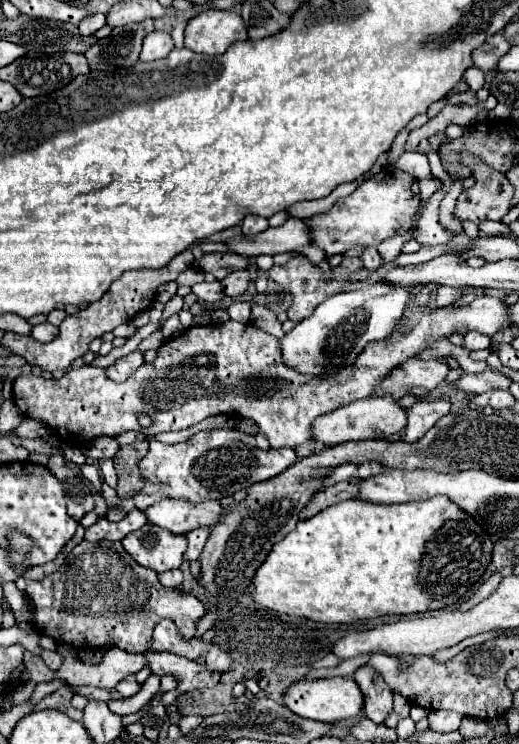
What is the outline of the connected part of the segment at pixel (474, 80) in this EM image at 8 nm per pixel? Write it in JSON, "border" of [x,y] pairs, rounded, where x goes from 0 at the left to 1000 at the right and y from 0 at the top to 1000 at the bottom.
{"border":[[[900,91],[892,105],[896,105],[896,110],[904,113],[904,118],[908,118],[911,124],[923,124],[923,121],[931,118],[934,102],[931,102],[931,97],[927,97],[927,94],[919,94],[919,91]]]}

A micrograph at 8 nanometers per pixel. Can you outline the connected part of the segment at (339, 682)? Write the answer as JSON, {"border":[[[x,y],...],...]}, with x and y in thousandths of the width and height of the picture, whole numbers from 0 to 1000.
{"border":[[[618,911],[618,914],[576,914],[553,925],[545,933],[549,949],[568,957],[572,962],[615,968],[615,970],[645,970],[645,968],[672,968],[696,960],[699,954],[699,933],[680,911]]]}

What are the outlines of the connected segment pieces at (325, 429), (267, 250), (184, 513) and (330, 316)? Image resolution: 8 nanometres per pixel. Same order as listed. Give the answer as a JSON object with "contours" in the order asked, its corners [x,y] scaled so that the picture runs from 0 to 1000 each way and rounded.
{"contours":[[[[719,532],[707,538],[688,538],[684,543],[661,546],[645,554],[626,556],[622,562],[607,565],[603,573],[603,586],[611,594],[626,597],[626,599],[645,599],[657,594],[672,594],[672,591],[711,591],[711,589],[742,589],[750,583],[765,583],[773,578],[780,578],[784,570],[784,551],[773,548],[761,535],[753,532]]],[[[557,293],[538,306],[514,306],[491,317],[457,317],[437,323],[441,336],[468,344],[495,344],[495,341],[538,341],[538,339],[565,339],[588,331],[599,331],[599,304],[584,293]]],[[[430,667],[430,672],[395,672],[383,677],[368,677],[364,672],[314,669],[283,683],[279,694],[306,710],[318,710],[333,718],[360,718],[383,707],[410,707],[422,699],[426,685],[445,677],[445,667]]],[[[719,376],[699,387],[634,398],[607,414],[595,427],[580,430],[541,454],[549,489],[561,489],[568,497],[603,505],[634,503],[642,495],[680,489],[684,478],[703,468],[703,462],[734,457],[757,446],[792,398],[796,387],[769,387],[738,376]]]]}

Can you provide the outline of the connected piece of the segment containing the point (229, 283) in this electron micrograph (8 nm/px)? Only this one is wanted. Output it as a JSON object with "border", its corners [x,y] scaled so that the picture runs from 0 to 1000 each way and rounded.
{"border":[[[453,363],[437,374],[426,376],[426,387],[437,398],[461,398],[476,390],[480,382],[480,366],[476,363]]]}

